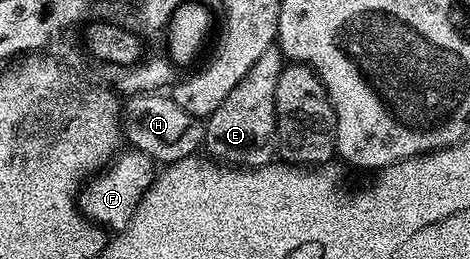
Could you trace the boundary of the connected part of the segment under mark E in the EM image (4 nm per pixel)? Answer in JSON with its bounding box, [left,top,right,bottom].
[203,55,286,169]

